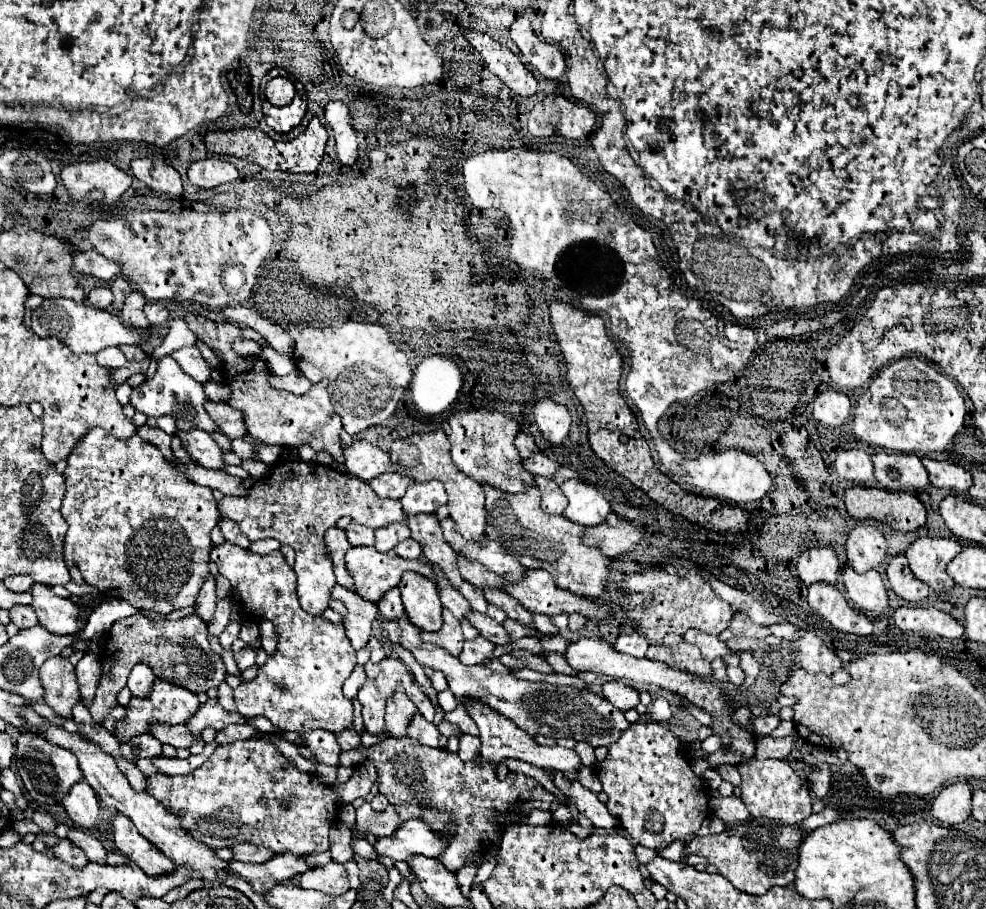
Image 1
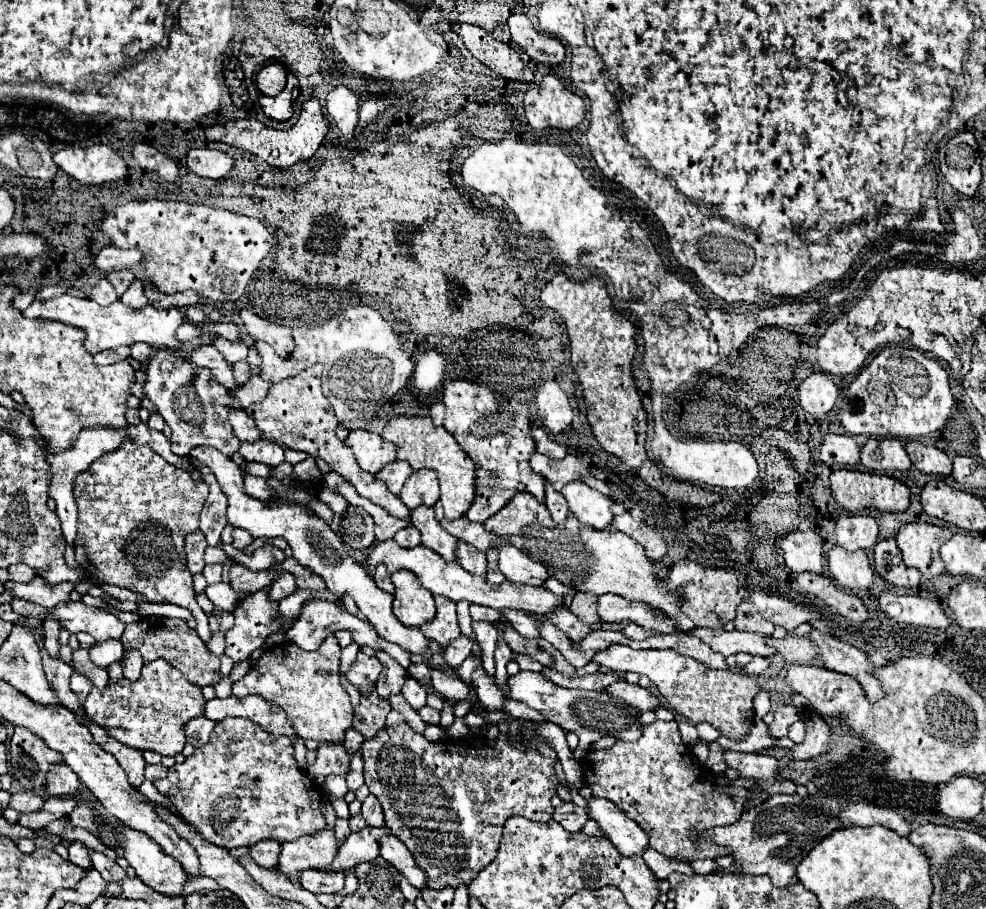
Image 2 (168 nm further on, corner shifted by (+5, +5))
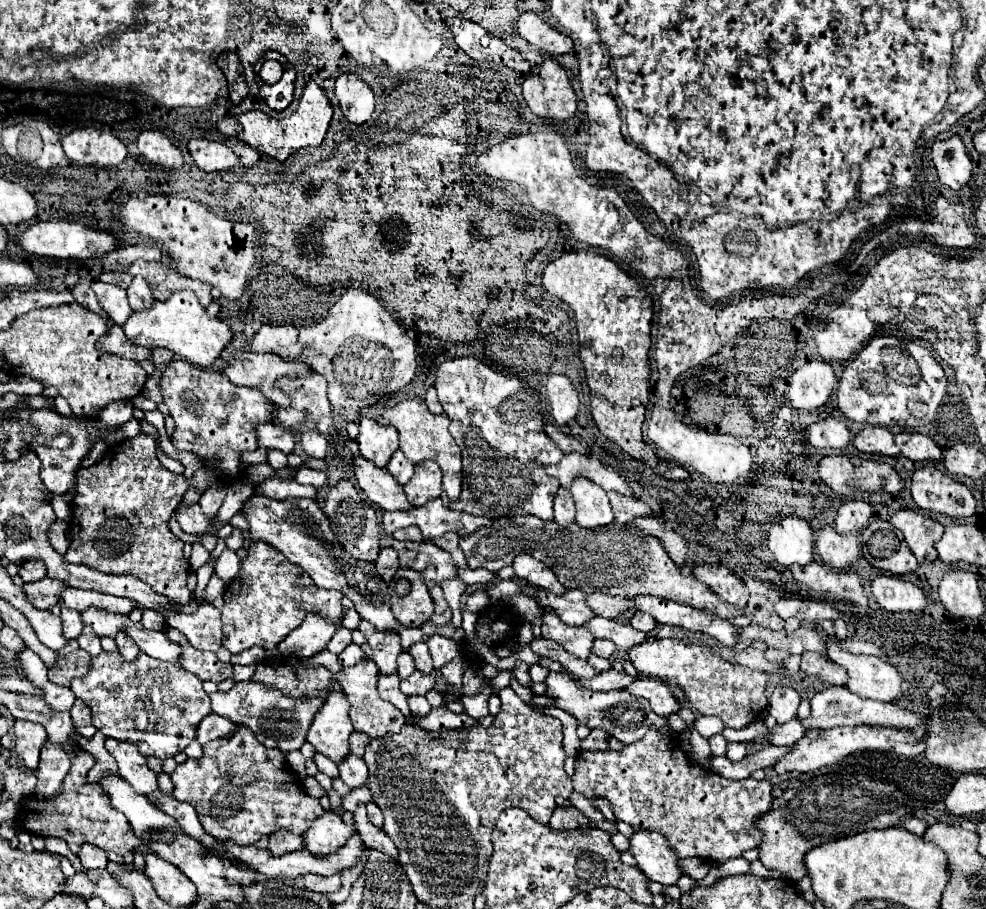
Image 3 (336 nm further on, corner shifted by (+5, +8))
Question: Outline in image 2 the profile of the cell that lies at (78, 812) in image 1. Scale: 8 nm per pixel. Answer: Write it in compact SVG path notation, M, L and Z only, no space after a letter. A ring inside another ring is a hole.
M58 763L56 767L52 767L52 771L48 771L46 795L70 797L70 795L76 795L78 789L80 789L80 779L66 763Z

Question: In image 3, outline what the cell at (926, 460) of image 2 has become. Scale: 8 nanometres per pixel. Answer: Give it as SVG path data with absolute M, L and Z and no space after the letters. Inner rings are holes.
M902 432L896 436L896 446L906 458L910 458L914 462L936 464L942 460L942 448L932 438L928 438L924 434Z

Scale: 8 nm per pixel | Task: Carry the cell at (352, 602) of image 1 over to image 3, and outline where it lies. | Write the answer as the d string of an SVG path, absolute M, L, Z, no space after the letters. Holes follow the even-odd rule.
M338 628L332 640L328 642L328 650L334 654L340 654L350 642L352 642L352 632L348 628Z

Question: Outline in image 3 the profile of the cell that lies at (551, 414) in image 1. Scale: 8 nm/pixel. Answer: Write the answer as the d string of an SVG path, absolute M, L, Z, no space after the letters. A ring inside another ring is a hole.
M552 374L552 378L546 384L550 406L552 406L552 418L558 426L564 426L568 420L572 420L578 414L578 396L570 380L562 374Z

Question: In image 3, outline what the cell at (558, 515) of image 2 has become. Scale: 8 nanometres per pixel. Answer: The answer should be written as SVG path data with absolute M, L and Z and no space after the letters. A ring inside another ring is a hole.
M560 488L554 498L554 520L560 526L568 526L570 522L574 522L574 514L576 514L576 508L572 504L570 492L566 488Z

